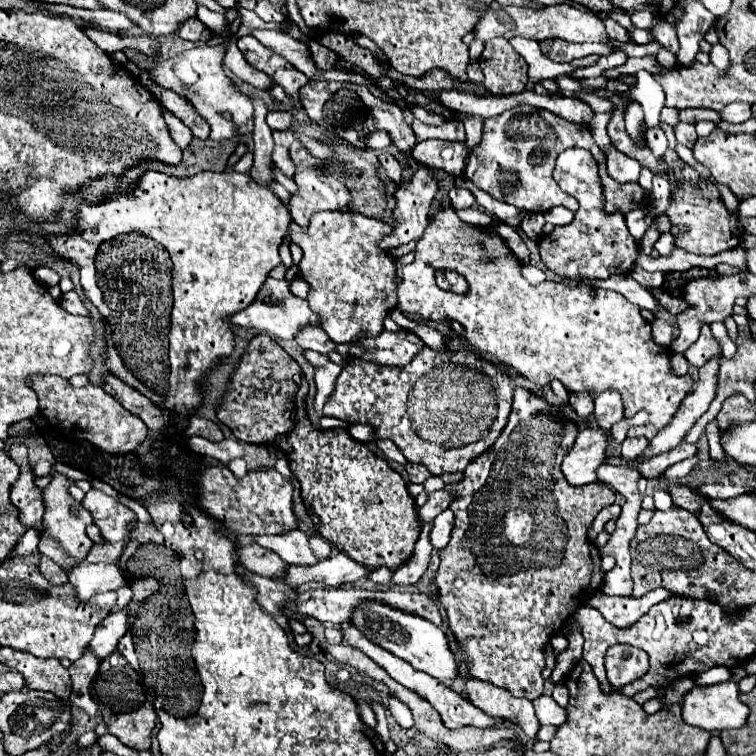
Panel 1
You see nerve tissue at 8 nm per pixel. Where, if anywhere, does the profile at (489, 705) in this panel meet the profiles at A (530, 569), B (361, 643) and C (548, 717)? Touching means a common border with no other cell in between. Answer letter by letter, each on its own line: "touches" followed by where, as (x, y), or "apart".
A: touches (502, 688)
B: touches (483, 710)
C: touches (534, 713)

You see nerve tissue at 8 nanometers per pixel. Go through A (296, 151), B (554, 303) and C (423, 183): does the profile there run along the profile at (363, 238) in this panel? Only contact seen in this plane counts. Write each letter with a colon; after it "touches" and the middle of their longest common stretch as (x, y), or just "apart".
A: touches (313, 214)
B: touches (396, 296)
C: touches (383, 238)

